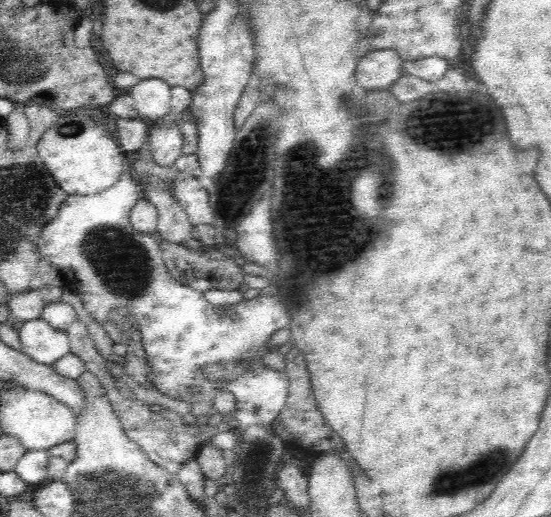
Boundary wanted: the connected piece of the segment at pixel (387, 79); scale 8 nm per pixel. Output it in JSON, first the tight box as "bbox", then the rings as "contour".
{"bbox":[355,49,402,92],"contour":[[[391,49],[370,50],[358,58],[355,80],[368,92],[386,92],[402,74],[401,62],[399,54]]]}

